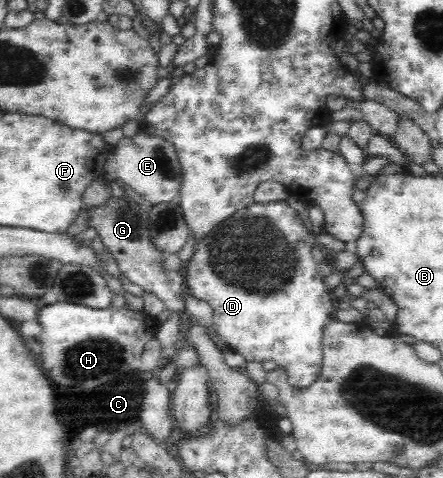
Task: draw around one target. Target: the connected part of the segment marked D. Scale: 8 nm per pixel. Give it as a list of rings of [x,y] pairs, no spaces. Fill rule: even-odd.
[[[287,199],[277,200],[277,202],[270,202],[269,204],[253,203],[247,208],[235,212],[231,218],[219,224],[209,236],[206,236],[196,246],[196,250],[190,258],[188,265],[182,270],[185,277],[187,294],[209,304],[209,307],[212,309],[212,327],[217,331],[220,339],[226,342],[229,350],[239,353],[245,361],[263,363],[271,360],[275,362],[277,369],[281,369],[286,373],[288,384],[293,385],[295,388],[305,388],[318,378],[322,364],[321,340],[323,328],[331,321],[330,314],[334,311],[334,300],[331,297],[331,290],[323,285],[323,275],[320,273],[320,266],[312,255],[316,240],[317,236],[305,228],[299,213],[287,203]]]

